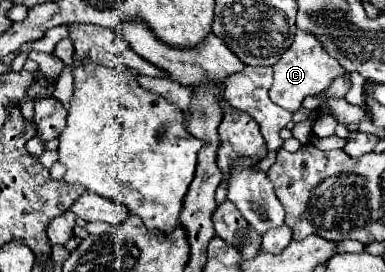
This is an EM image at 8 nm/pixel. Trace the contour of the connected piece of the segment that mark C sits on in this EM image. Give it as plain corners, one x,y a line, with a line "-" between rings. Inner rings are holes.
298,29
292,47
280,57
280,61
272,69
274,69
274,83
270,87
270,99
290,113
296,112
307,96
324,95
328,85
336,77
346,75
344,67
338,65
338,61
332,55
328,55
326,49
322,49
322,43
302,29

